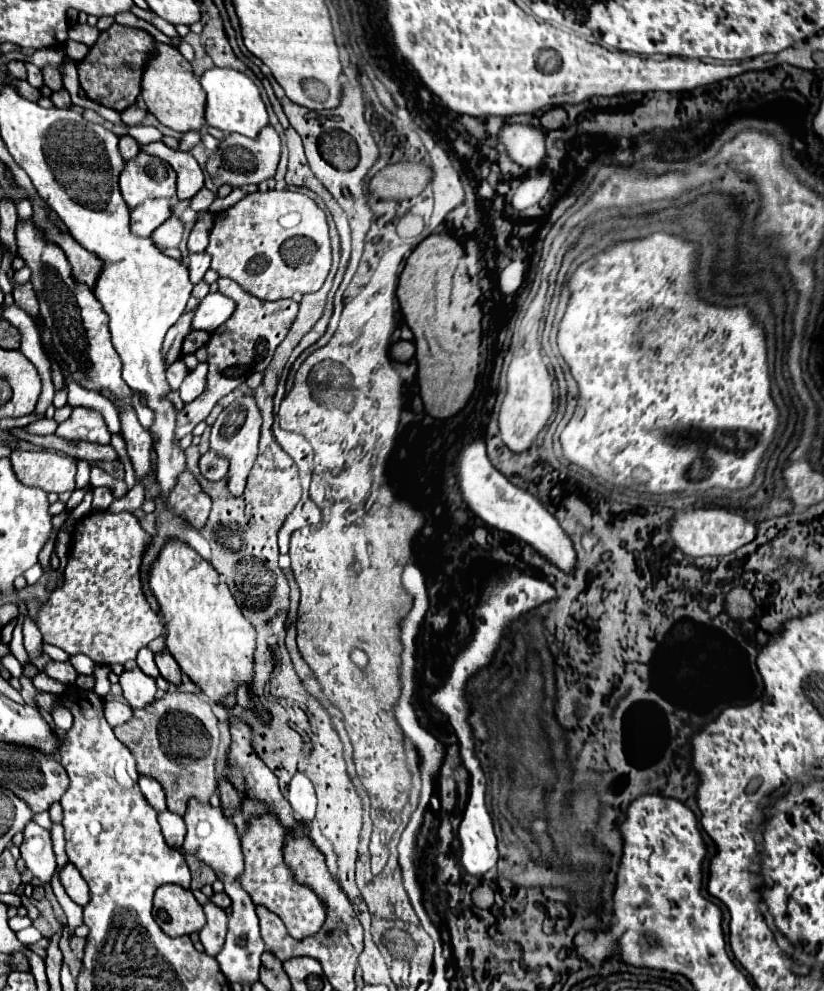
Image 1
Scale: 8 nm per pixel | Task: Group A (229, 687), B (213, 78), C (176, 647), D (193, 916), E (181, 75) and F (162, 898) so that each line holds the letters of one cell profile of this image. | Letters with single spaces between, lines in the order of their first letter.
A C
B
D F
E

